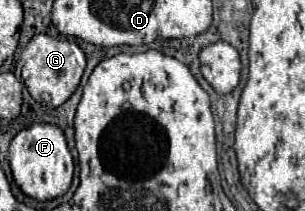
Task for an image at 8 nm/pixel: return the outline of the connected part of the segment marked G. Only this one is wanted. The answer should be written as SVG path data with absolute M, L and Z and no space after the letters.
M34 35L30 43L22 49L22 81L30 95L40 101L42 93L50 93L52 101L50 107L60 107L64 101L70 99L70 95L80 85L80 79L86 69L86 55L84 51L68 39L56 39L50 35Z

